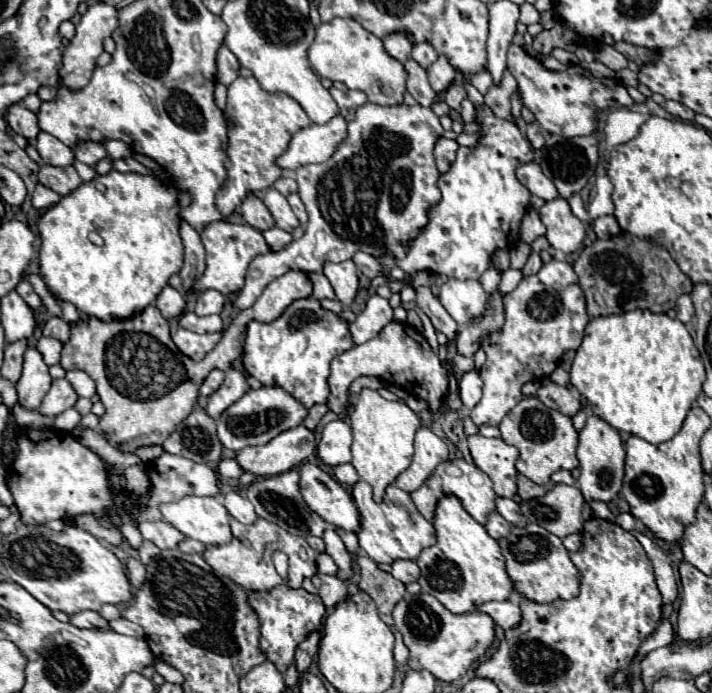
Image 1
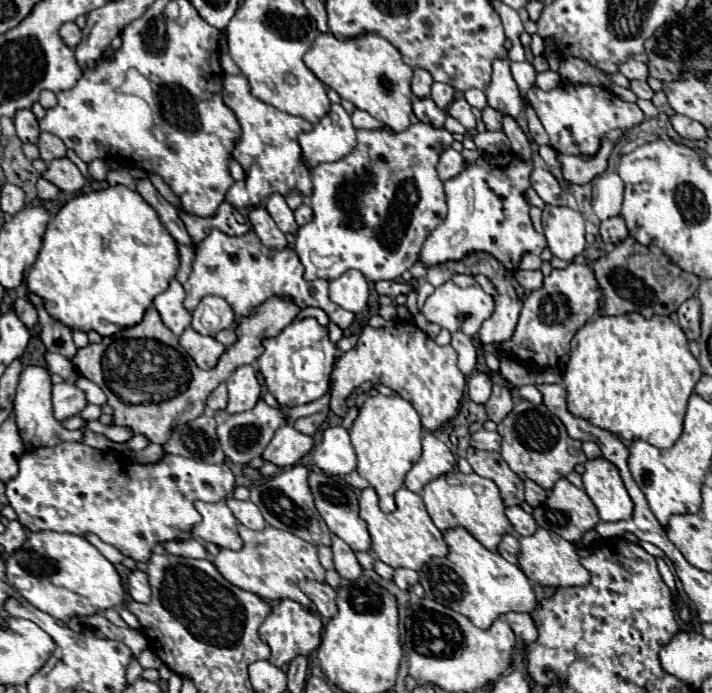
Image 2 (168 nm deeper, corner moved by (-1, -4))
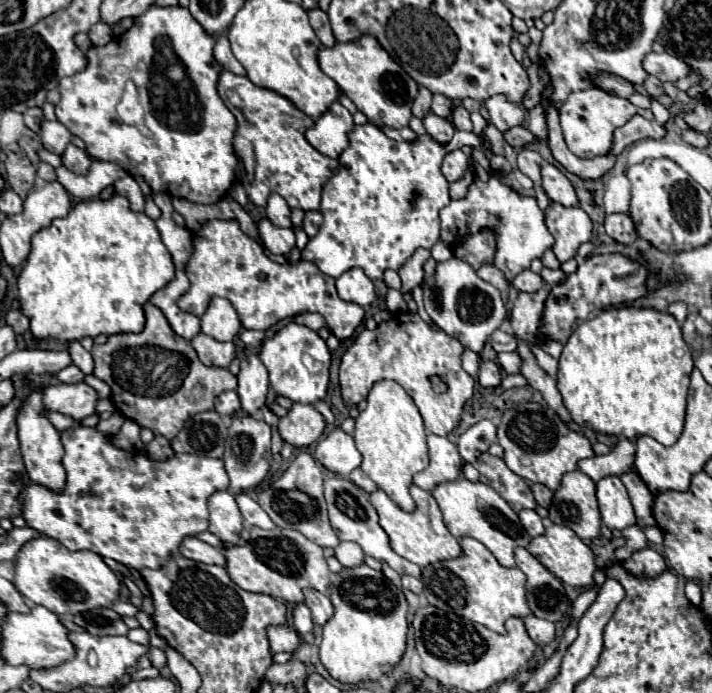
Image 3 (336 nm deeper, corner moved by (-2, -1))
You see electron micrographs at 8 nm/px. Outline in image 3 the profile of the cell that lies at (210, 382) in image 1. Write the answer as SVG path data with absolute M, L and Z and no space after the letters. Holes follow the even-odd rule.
M225 391L225 393L221 393L221 395L217 397L217 401L215 401L215 411L221 413L223 417L225 417L225 415L231 417L231 415L239 413L239 411L241 411L241 403L239 403L237 393L235 393L235 391Z

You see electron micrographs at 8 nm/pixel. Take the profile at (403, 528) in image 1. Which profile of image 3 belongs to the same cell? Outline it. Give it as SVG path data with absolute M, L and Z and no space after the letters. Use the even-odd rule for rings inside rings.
M411 485L411 497L417 503L417 509L413 513L405 513L401 511L389 497L385 491L377 489L375 493L371 493L371 503L379 515L379 523L385 529L385 533L391 539L391 547L397 555L417 563L419 567L437 563L437 561L445 561L445 559L457 559L463 551L459 541L449 533L449 529L443 523L443 515L441 509L437 505L437 501L433 499L431 491L425 491L417 485Z

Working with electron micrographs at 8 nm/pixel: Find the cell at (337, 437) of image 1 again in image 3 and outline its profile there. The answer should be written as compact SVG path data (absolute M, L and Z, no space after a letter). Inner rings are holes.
M339 427L317 443L313 457L341 477L347 477L361 465L361 453L357 451L353 437Z

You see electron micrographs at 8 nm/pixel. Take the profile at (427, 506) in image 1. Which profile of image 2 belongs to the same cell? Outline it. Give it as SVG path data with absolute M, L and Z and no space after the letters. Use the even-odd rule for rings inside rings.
M458 472L458 484L448 484L446 476L440 476L432 482L428 482L422 492L420 492L424 504L426 504L426 510L432 518L432 522L436 524L436 528L440 528L442 532L446 528L452 528L452 526L464 526L468 528L468 532L472 532L472 536L476 536L486 548L492 548L496 550L498 542L500 542L500 536L504 532L512 532L512 524L508 522L506 514L504 514L504 502L500 498L500 492L498 492L498 486L488 480L488 478L482 478L478 474L462 474Z

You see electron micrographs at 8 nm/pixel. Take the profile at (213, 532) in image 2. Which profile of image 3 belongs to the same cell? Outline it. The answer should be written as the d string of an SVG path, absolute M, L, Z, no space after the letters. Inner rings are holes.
M229 491L213 493L209 497L209 513L209 531L227 545L235 545L243 529L243 517L235 503L235 497Z

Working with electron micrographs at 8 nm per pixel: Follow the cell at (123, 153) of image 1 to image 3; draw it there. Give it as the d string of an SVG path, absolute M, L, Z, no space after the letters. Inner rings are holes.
M131 175L119 179L113 187L115 187L115 193L117 193L117 195L129 199L129 203L131 203L131 211L135 211L135 213L141 213L141 211L143 211L143 207L145 207L145 199L143 199L143 193L141 193L137 181L135 181Z

